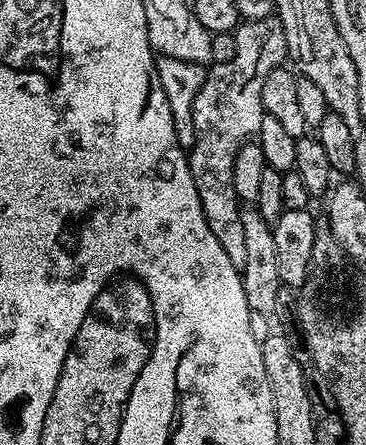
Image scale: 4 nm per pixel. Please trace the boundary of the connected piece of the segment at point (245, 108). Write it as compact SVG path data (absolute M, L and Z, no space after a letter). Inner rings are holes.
M278 16L261 18L258 21L244 20L239 28L234 32L237 39L237 55L233 55L233 59L229 59L229 63L221 63L220 65L212 64L207 69L207 78L201 87L201 91L197 91L197 99L193 101L193 131L195 132L195 144L189 150L189 160L191 163L191 174L193 175L193 183L197 186L197 195L201 199L201 207L205 211L205 219L209 223L209 231L213 231L213 235L217 235L217 243L221 243L221 247L225 247L225 255L227 256L227 264L242 270L245 267L245 238L244 228L241 223L241 202L235 189L231 185L233 183L233 163L237 159L237 151L241 151L241 147L246 141L252 140L261 131L261 119L265 115L263 112L263 104L261 103L261 87L265 87L265 78L269 75L269 71L280 68L288 60L287 44L285 43L285 27L279 22Z

